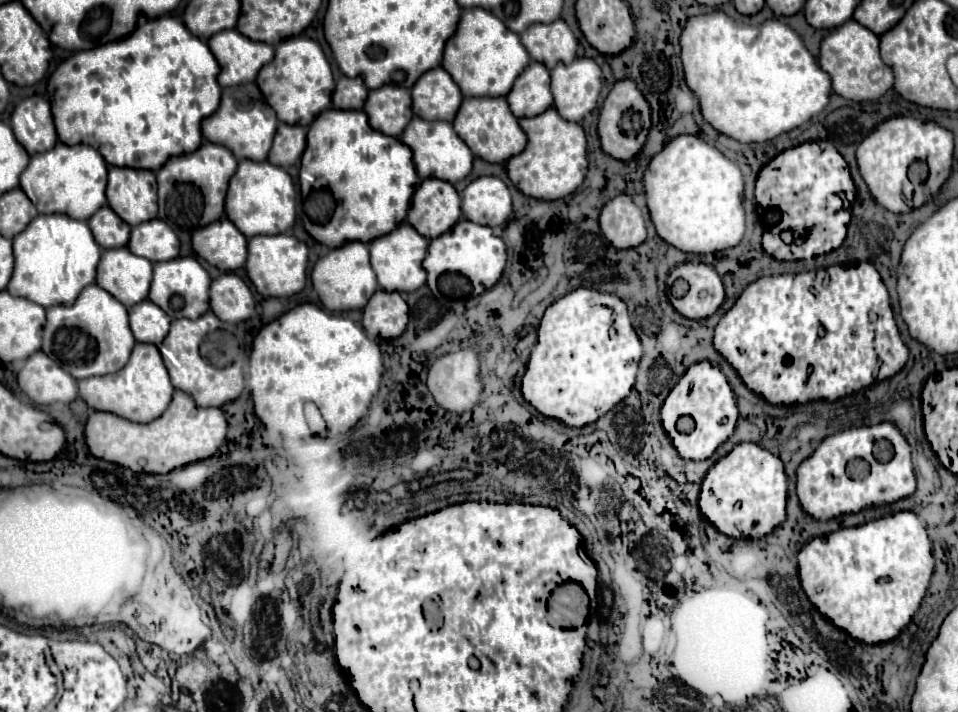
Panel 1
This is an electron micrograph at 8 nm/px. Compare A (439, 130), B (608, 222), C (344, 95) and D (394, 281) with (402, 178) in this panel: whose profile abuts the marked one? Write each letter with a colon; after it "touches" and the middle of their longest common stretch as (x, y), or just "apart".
A: touches (411, 157)
B: apart
C: touches (345, 109)
D: touches (387, 233)

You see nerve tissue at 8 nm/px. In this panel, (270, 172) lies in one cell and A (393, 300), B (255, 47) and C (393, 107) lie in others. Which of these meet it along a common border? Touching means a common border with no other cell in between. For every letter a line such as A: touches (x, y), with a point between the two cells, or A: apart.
A: apart
B: apart
C: apart

